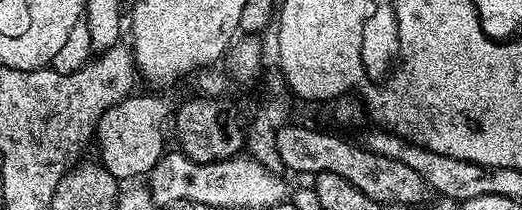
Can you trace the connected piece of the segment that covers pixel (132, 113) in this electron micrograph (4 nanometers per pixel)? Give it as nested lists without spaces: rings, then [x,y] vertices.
[[[136,93],[101,115],[95,132],[96,147],[98,143],[100,149],[98,159],[114,179],[132,181],[140,178],[140,175],[145,176],[165,154],[164,133],[168,131],[169,121],[178,107],[178,101],[166,94],[156,93],[154,96]]]

